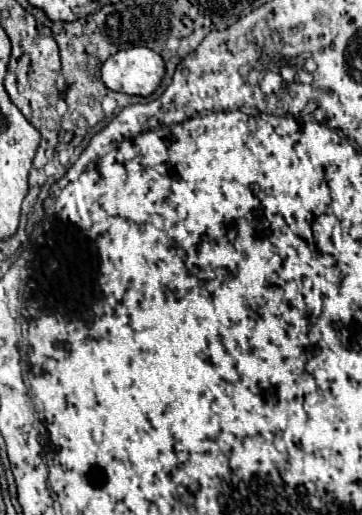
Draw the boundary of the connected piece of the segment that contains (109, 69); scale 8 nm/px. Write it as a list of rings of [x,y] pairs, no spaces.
[[[143,46],[121,50],[101,66],[101,80],[109,90],[149,96],[157,90],[165,76],[163,58]]]

